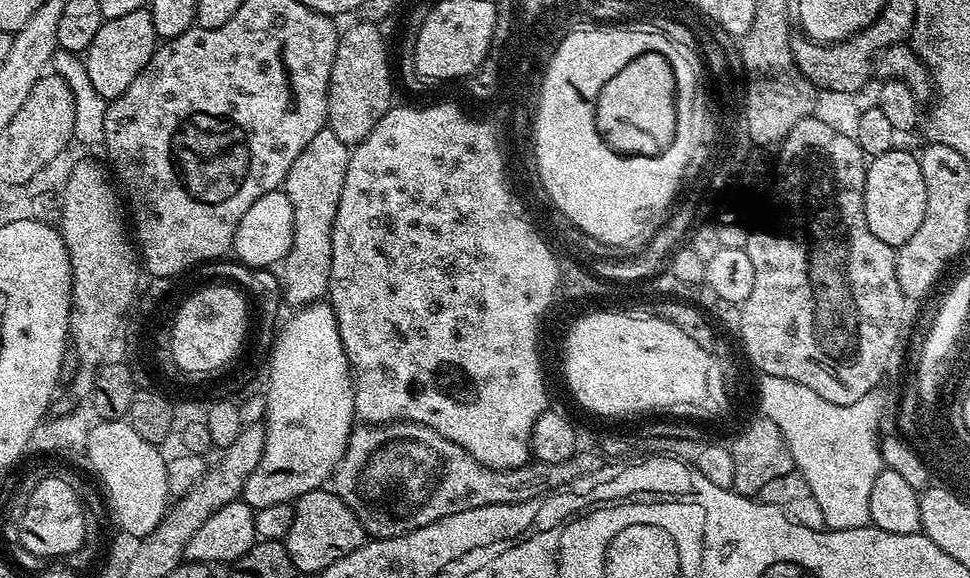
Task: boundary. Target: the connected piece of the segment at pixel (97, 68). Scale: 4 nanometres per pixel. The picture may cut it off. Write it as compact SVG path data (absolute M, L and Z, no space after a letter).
M148 8L130 10L130 14L122 14L122 18L105 20L98 34L94 34L94 42L90 42L87 52L82 56L94 90L98 90L98 94L102 94L106 101L121 96L126 86L130 86L130 82L134 82L134 78L144 69L146 62L150 62L157 47L154 18Z

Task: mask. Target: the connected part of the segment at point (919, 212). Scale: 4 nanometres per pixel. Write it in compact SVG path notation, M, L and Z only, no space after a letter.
M897 146L891 152L871 157L867 165L868 173L864 183L864 209L866 222L870 230L882 242L892 248L900 249L908 238L913 237L914 230L922 223L926 211L926 187L922 178L922 166L915 155L903 152Z

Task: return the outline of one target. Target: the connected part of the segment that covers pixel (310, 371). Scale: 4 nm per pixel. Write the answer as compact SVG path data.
M306 304L293 312L296 313L285 324L283 321L282 327L275 333L268 356L272 357L268 360L268 397L264 400L262 417L266 446L262 450L262 462L258 462L258 466L254 466L254 474L246 478L242 493L242 498L253 510L295 502L302 494L325 487L331 481L342 454L348 449L348 439L356 420L356 385L331 304Z

